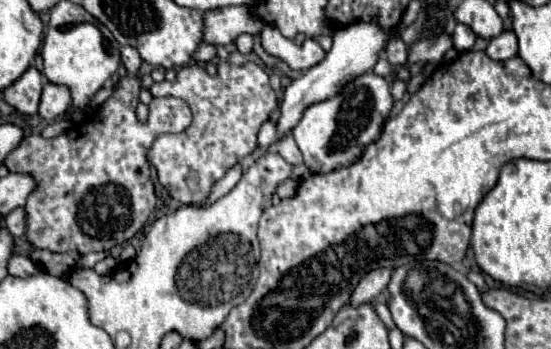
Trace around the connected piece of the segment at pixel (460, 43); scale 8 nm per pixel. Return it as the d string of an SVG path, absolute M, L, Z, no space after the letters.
M457 24L457 26L455 26L455 48L457 48L459 52L469 50L469 48L473 46L475 38L477 38L477 36L473 34L473 30L471 30L469 26L465 26L465 24Z

